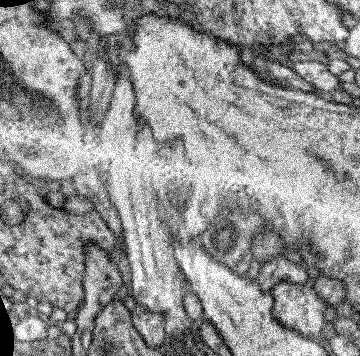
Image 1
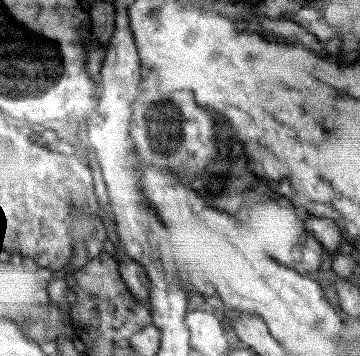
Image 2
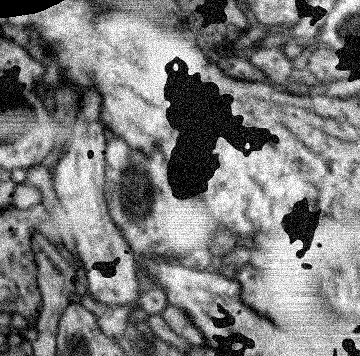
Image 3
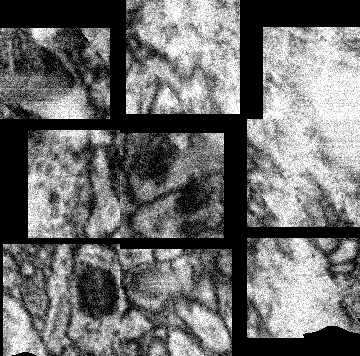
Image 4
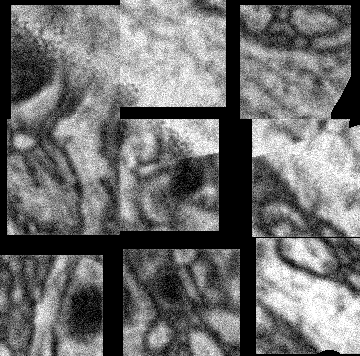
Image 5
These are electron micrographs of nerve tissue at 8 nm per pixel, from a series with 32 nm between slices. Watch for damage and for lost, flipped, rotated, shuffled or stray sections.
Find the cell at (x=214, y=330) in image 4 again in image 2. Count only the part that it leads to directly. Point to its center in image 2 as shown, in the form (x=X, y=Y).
(x=251, y=329)

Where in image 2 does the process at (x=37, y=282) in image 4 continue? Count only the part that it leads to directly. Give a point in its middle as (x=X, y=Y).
(x=40, y=324)

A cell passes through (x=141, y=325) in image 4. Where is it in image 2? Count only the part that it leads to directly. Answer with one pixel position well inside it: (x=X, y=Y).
(x=146, y=343)

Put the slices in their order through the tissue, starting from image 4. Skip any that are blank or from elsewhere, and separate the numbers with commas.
4, 5, 3, 1, 2

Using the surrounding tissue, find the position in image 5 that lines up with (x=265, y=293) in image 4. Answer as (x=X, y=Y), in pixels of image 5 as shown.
(x=286, y=302)

